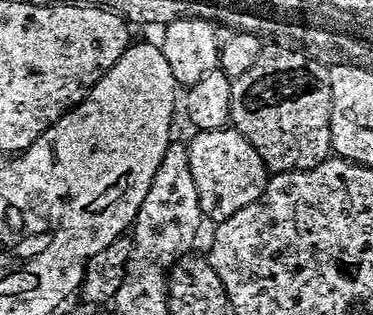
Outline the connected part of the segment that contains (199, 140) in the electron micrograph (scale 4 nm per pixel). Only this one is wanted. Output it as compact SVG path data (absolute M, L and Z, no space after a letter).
M231 127L223 129L202 129L191 134L193 137L186 141L188 158L190 159L190 176L194 178L194 188L198 190L198 203L201 214L208 217L212 223L230 219L234 211L242 211L246 203L254 203L262 195L270 176L270 170L262 163L262 155L250 147L250 143L239 131Z

